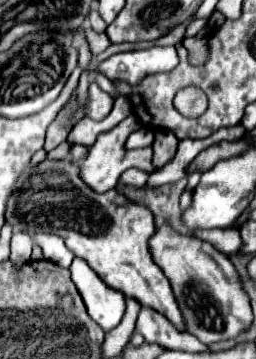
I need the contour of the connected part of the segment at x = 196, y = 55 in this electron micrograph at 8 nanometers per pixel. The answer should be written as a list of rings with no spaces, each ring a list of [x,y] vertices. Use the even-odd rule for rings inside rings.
[[[202,29],[198,35],[184,39],[182,45],[188,49],[189,61],[192,65],[203,65],[208,59],[208,29]]]

